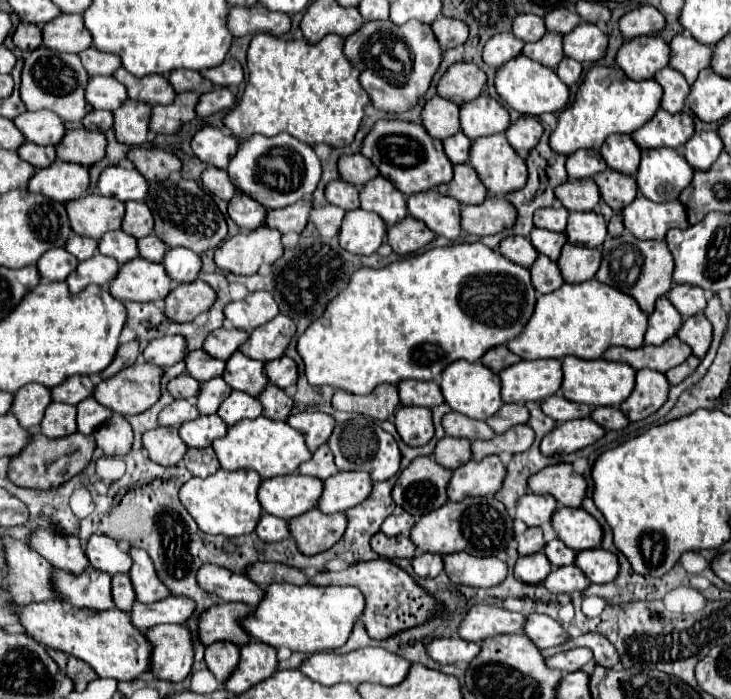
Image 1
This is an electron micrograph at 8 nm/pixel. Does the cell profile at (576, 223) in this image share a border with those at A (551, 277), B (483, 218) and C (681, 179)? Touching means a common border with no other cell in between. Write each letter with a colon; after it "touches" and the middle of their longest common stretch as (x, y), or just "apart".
A: apart
B: apart
C: apart

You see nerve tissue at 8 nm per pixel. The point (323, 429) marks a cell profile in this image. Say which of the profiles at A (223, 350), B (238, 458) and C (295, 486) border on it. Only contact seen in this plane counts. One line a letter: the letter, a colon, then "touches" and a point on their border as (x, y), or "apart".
A: apart
B: touches (300, 434)
C: apart

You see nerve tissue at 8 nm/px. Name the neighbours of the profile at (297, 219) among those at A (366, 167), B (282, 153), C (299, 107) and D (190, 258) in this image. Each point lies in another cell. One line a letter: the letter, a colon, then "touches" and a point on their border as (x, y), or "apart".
A: apart
B: touches (288, 205)
C: apart
D: apart

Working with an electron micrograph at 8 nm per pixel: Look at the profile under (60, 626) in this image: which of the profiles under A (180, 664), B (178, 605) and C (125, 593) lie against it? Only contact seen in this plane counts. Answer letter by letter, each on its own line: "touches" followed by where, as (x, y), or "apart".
A: touches (151, 651)
B: touches (135, 624)
C: touches (122, 609)

